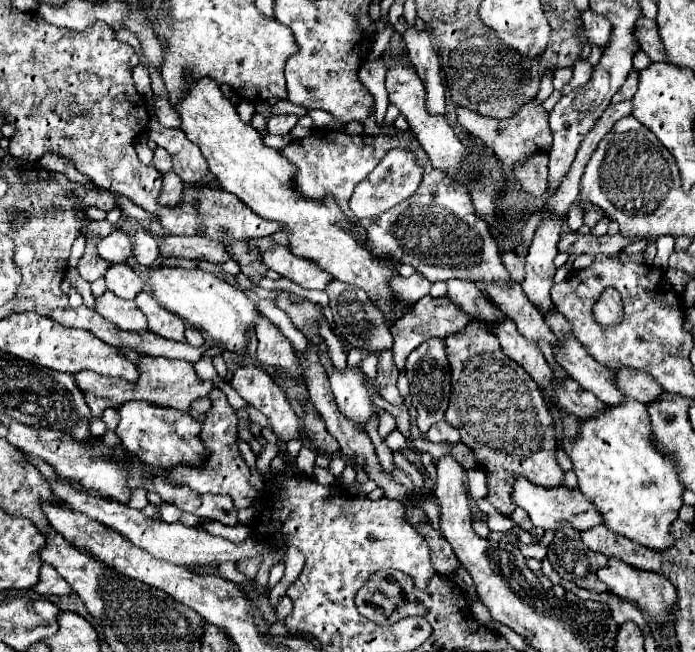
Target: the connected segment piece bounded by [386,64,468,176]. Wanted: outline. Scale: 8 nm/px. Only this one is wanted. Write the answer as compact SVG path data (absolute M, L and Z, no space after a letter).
M392 64L386 72L386 90L390 96L390 104L394 104L406 116L406 120L410 124L410 132L416 136L420 146L426 150L434 168L454 176L454 168L460 166L462 160L466 160L466 156L468 156L468 144L464 144L458 138L454 128L448 124L446 114L430 114L428 112L426 90L424 90L424 84L418 78L416 70L412 66L406 66L406 64Z

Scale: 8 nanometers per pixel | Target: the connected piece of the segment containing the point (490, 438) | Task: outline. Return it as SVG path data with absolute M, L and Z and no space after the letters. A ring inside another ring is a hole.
M470 322L462 332L450 334L444 338L446 356L452 370L452 394L446 410L446 422L460 430L460 440L474 450L478 466L488 476L488 500L500 514L510 514L516 506L510 502L512 478L524 476L534 484L542 484L544 488L560 486L564 472L556 464L556 434L554 420L548 412L544 396L540 394L538 384L530 378L530 374L512 358L508 358L494 334L486 328L484 322Z

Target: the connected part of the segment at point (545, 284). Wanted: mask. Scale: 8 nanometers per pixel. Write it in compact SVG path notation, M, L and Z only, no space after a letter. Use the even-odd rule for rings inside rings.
M548 214L538 226L526 256L526 278L522 282L522 290L540 312L548 312L554 308L550 300L550 288L556 274L554 258L558 254L556 244L560 240L560 232L562 220Z

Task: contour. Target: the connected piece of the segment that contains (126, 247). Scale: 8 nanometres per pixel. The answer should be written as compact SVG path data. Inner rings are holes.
M114 230L114 232L108 234L104 240L98 242L96 250L98 250L98 254L100 254L104 260L108 260L108 262L112 262L112 264L116 264L116 262L126 262L126 258L128 258L130 252L132 252L132 242L130 242L130 236L128 236L128 234L124 234L122 230Z

